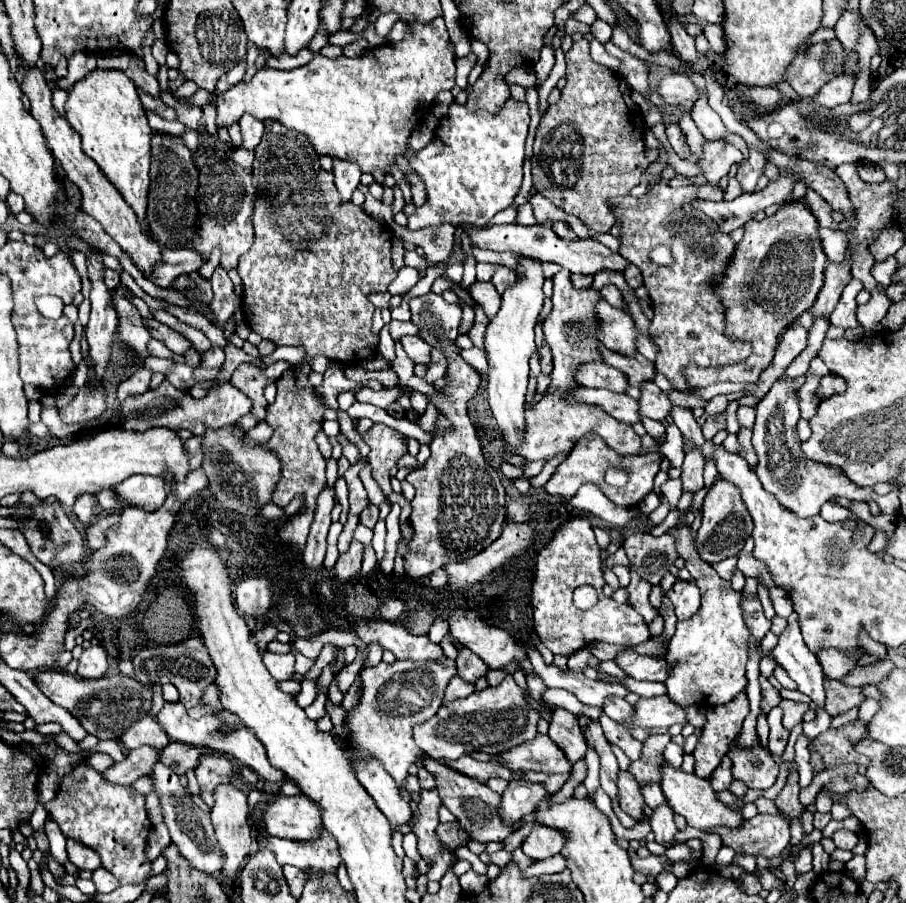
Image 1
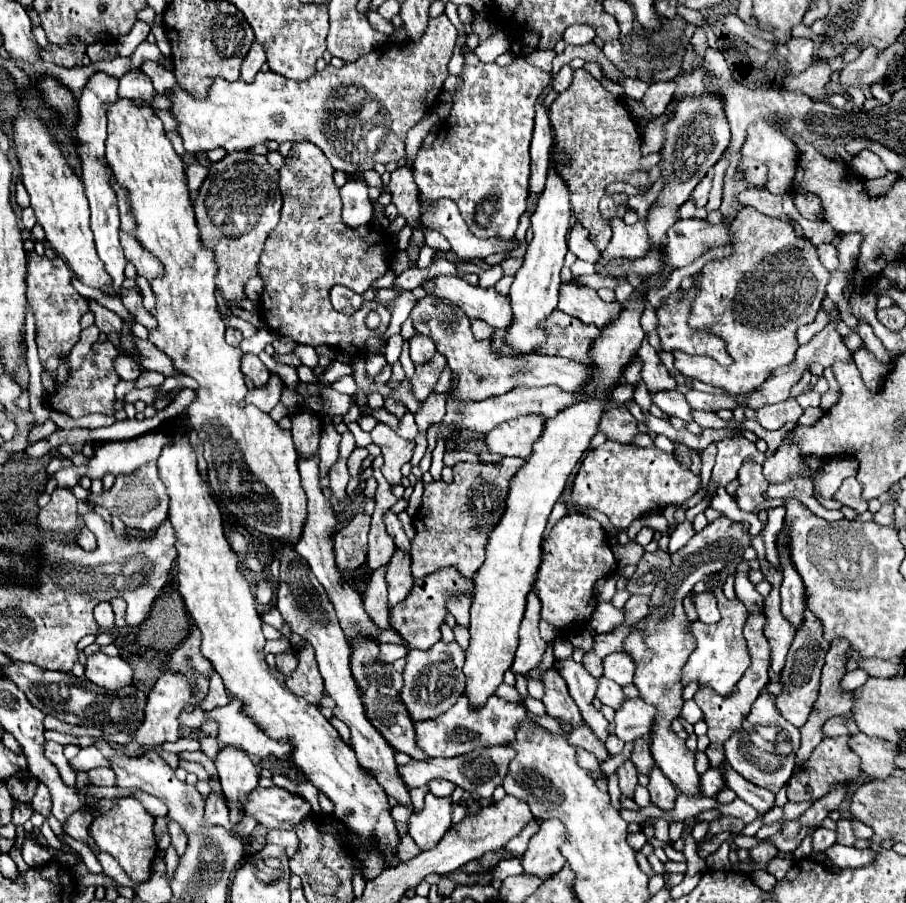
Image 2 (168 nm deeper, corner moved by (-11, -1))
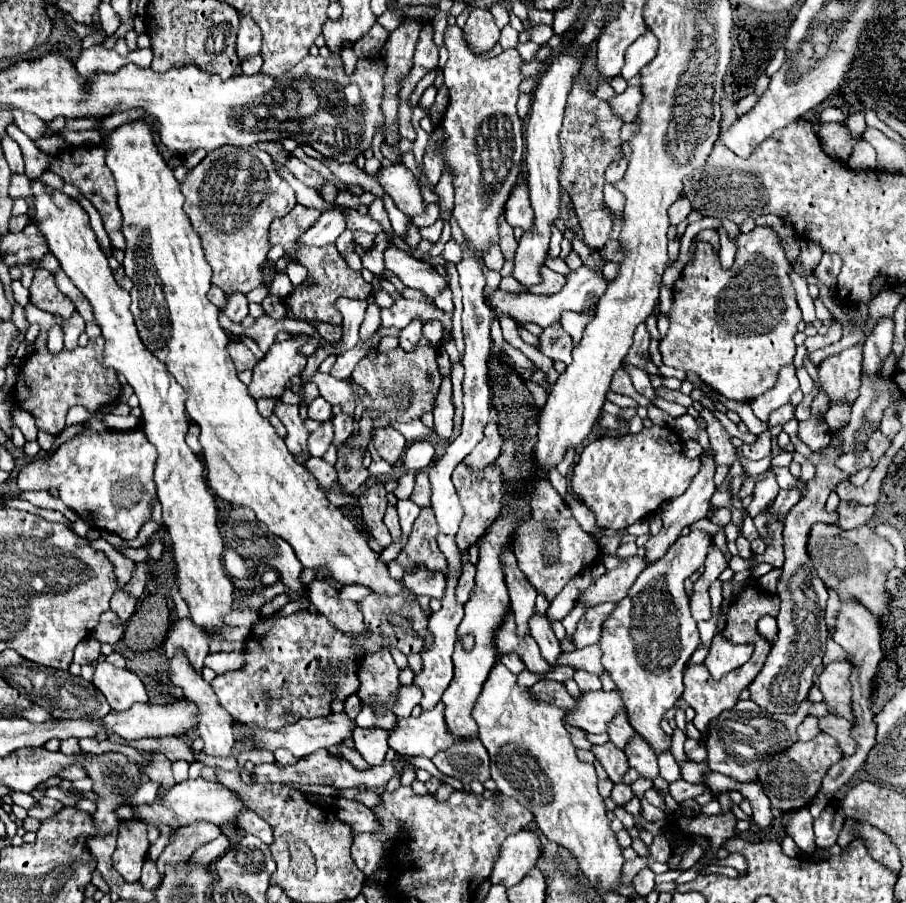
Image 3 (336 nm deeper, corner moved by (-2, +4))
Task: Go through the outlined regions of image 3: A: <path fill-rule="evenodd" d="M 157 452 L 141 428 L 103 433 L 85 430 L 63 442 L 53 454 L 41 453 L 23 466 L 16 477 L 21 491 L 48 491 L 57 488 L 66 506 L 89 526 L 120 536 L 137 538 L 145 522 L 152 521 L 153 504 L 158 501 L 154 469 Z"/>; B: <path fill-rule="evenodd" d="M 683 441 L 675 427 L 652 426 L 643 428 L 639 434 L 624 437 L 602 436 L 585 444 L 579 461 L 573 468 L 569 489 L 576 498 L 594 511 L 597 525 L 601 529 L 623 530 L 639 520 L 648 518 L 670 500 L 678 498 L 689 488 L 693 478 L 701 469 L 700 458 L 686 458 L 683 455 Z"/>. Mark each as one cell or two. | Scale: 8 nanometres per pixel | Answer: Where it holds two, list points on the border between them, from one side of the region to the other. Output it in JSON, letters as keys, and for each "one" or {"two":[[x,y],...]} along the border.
{"A":"one","B":"one"}

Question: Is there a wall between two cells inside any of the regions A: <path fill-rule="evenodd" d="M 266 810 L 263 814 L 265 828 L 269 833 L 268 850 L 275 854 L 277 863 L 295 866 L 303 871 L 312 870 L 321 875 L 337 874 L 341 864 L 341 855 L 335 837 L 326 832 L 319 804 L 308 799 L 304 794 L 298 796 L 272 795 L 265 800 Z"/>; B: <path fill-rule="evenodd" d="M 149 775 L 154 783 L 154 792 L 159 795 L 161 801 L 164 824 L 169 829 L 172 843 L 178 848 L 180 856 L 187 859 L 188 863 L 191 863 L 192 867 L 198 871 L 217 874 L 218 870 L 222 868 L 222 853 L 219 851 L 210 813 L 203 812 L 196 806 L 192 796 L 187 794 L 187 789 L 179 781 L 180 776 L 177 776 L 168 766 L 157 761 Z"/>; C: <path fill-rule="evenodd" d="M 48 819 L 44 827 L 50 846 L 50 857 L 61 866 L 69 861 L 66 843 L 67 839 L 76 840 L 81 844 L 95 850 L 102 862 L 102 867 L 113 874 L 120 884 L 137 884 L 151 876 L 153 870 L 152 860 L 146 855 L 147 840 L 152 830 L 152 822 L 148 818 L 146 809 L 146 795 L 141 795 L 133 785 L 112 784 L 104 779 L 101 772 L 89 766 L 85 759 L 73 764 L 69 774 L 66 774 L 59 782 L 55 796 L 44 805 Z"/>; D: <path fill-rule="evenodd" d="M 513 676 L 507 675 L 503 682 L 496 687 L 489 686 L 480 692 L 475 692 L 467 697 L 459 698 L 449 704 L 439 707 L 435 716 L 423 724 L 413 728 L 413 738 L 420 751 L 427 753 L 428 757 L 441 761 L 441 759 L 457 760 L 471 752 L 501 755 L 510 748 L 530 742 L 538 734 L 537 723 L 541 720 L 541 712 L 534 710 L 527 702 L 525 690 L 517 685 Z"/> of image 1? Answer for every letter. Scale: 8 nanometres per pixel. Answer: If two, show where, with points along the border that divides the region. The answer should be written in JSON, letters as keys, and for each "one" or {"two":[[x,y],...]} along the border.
{"A":{"two":[[323,828],[317,839],[297,840],[276,836],[270,837]]},"B":"one","C":{"two":[[48,819],[56,825],[66,839]]},"D":"one"}

